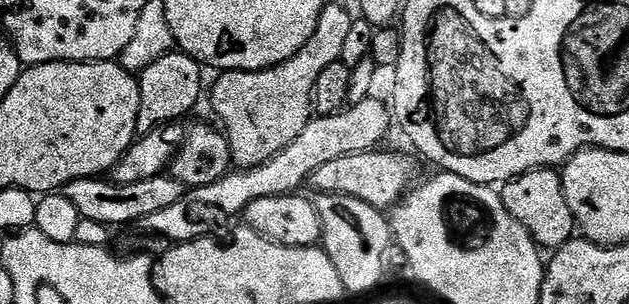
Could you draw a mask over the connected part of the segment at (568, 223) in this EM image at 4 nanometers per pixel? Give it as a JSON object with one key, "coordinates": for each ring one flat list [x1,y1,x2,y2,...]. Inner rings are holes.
{"coordinates":[[539,167,536,171,525,173,521,177,502,184,501,194,505,209,525,225,534,243,540,248,558,249,563,247,570,239,576,238,577,228,573,209,569,209,569,201,565,201,563,192,563,176,558,170,550,167]]}

